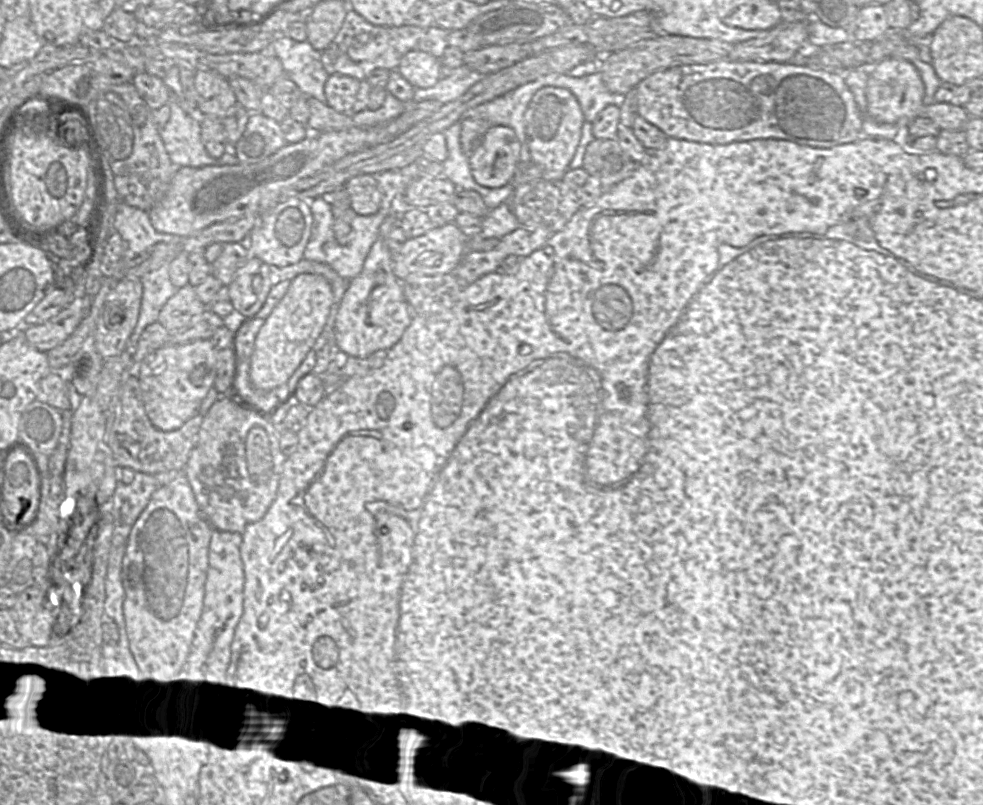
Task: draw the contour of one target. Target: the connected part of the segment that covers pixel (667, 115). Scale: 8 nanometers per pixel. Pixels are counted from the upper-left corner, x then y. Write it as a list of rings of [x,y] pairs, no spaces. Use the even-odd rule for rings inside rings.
[[[732,61],[689,64],[658,70],[637,86],[638,114],[669,138],[726,145],[758,139],[788,140],[828,148],[863,138],[862,116],[842,73],[790,62]]]

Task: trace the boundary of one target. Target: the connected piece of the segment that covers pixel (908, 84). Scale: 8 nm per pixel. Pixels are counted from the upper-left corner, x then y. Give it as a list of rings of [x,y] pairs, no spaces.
[[[899,57],[882,59],[870,67],[870,73],[866,86],[866,98],[868,114],[880,123],[897,123],[902,118],[908,118],[909,122],[923,114],[923,98],[925,87],[920,73],[911,61]]]

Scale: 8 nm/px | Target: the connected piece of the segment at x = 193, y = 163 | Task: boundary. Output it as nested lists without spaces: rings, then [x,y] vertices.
[[[169,101],[167,104],[170,107],[170,118],[159,131],[159,135],[176,167],[199,168],[240,163],[234,147],[230,147],[218,159],[211,157],[202,142],[200,116],[189,116],[175,101]]]

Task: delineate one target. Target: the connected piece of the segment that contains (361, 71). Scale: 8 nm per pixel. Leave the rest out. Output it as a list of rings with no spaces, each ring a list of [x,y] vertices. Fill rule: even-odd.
[[[350,10],[333,41],[321,52],[321,61],[329,75],[340,74],[362,81],[367,79],[375,69],[397,70],[401,58],[409,51],[416,49],[425,30],[409,24],[399,27],[376,26],[355,10]]]

